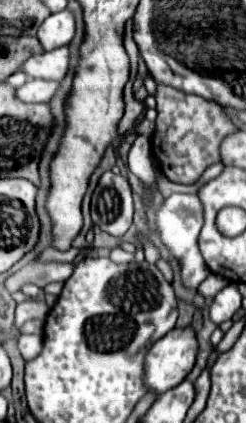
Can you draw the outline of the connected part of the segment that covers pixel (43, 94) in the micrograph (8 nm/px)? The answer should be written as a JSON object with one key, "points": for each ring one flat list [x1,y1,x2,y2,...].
{"points":[[30,79,26,85,18,89,18,97,26,103,48,103,56,95,58,87,60,87,58,81]]}

